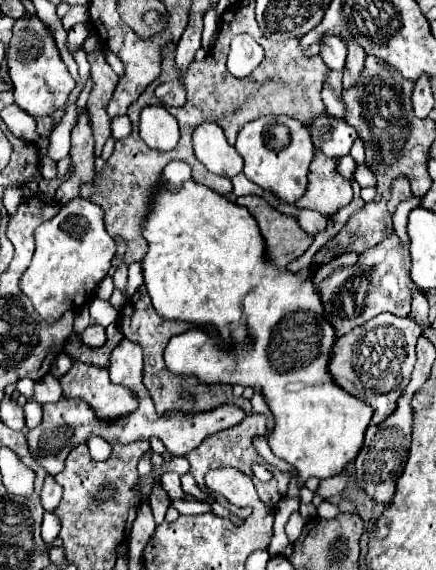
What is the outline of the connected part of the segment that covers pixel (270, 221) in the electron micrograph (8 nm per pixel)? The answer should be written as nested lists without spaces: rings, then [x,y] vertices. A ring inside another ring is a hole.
[[[246,195],[238,197],[236,203],[246,205],[258,221],[258,227],[266,241],[268,257],[272,257],[272,263],[276,263],[278,267],[286,267],[312,245],[314,237],[298,225],[296,217],[276,211],[262,197]]]

